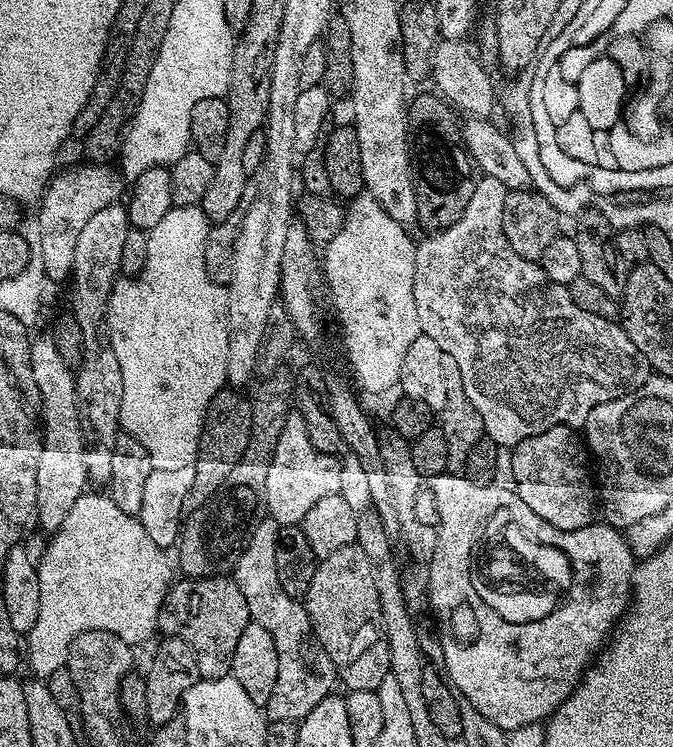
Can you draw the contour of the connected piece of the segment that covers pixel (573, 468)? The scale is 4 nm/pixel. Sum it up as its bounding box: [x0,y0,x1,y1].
[512,425,598,530]

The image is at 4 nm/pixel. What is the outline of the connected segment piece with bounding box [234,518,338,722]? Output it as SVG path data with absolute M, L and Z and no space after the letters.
M271 518L258 522L258 526L252 531L252 537L248 539L238 558L234 579L238 590L242 590L242 598L246 598L246 606L252 615L251 623L266 626L266 630L270 630L270 638L274 638L274 647L278 649L278 682L274 682L274 694L270 694L270 702L266 705L267 719L299 722L306 718L306 714L310 714L310 710L314 710L314 706L318 706L318 702L322 702L322 698L333 695L335 688L332 687L337 687L338 677L334 662L330 662L330 654L326 654L326 650L314 634L314 626L303 603L297 597L286 594L286 590L282 590L282 582L278 582L276 547L280 529L281 525Z

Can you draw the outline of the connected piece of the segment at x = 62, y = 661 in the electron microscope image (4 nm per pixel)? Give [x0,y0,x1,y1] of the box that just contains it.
[26,503,173,678]

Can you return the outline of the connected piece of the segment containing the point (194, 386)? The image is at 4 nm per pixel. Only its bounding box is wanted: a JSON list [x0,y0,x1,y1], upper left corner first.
[106,204,230,468]

